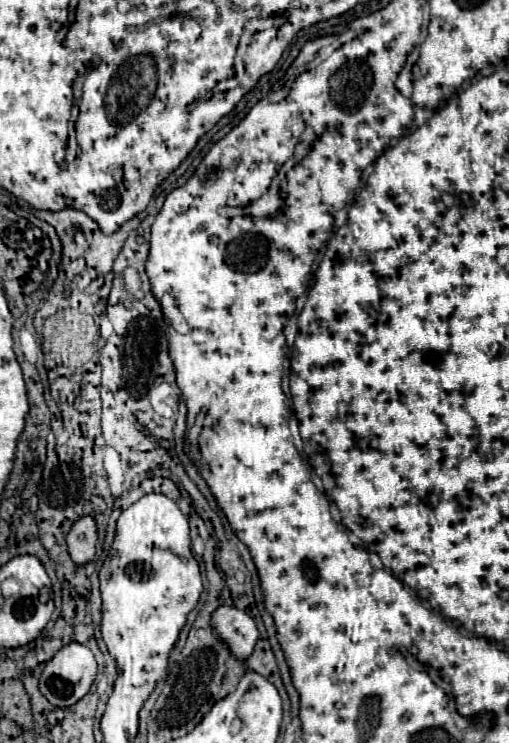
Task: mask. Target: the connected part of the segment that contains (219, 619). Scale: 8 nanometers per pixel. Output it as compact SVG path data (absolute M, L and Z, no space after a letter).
M219 607L213 613L211 625L237 659L246 659L253 652L259 630L247 613L237 607Z

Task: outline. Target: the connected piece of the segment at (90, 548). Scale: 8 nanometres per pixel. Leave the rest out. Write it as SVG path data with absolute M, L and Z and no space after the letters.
M83 515L83 519L75 521L75 527L71 527L67 535L67 547L69 557L77 565L85 565L93 561L95 547L97 547L97 523L95 517Z

